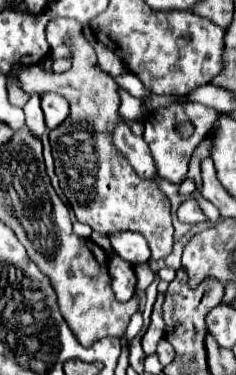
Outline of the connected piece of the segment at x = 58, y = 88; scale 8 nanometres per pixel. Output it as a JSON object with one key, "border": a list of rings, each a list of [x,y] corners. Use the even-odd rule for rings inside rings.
{"border":[[[62,17],[54,19],[54,21],[50,21],[46,35],[48,35],[50,43],[62,43],[68,37],[72,39],[70,51],[74,53],[74,57],[72,57],[70,71],[56,75],[50,71],[42,71],[38,67],[26,67],[20,71],[18,81],[20,81],[20,87],[30,95],[43,95],[54,91],[70,103],[70,117],[66,117],[66,121],[62,125],[58,125],[58,129],[50,131],[50,145],[52,145],[56,175],[60,179],[60,189],[64,191],[68,203],[72,205],[76,219],[80,223],[88,223],[94,231],[104,233],[104,235],[120,231],[122,227],[132,227],[132,231],[142,233],[148,241],[151,251],[150,260],[157,261],[167,257],[172,252],[174,244],[170,199],[158,189],[158,185],[154,181],[142,181],[134,173],[134,169],[126,161],[126,157],[122,157],[122,153],[112,145],[110,131],[118,123],[122,123],[122,115],[118,113],[118,85],[116,85],[116,81],[96,65],[96,53],[94,53],[92,45],[82,37],[82,25],[78,25],[78,21],[70,21],[70,19],[62,19]]]}

